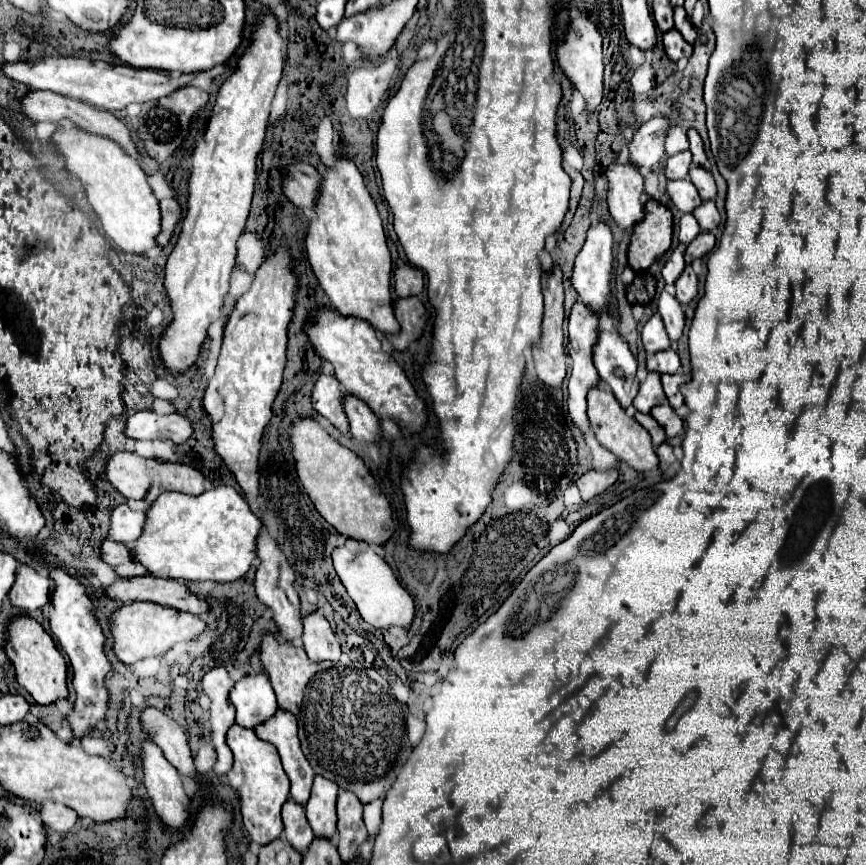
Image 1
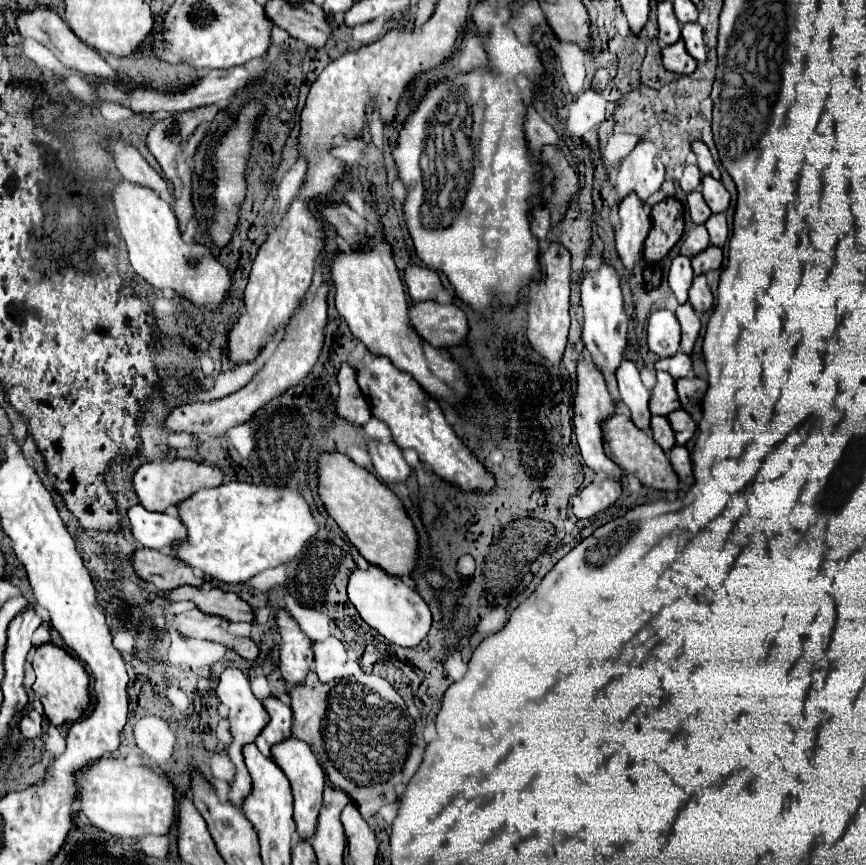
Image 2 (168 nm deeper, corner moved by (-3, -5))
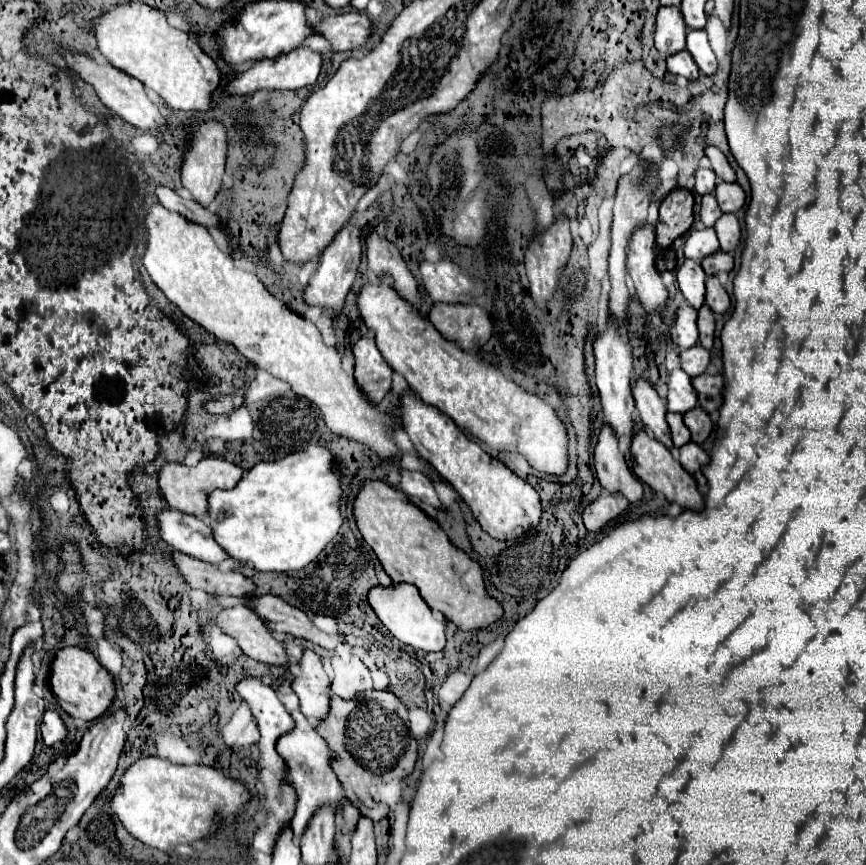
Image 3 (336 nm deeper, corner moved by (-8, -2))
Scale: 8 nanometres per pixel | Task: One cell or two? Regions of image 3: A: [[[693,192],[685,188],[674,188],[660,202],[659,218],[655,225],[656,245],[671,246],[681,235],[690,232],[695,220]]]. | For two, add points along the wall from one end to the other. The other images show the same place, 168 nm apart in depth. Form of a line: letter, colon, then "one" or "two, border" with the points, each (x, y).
A: one

